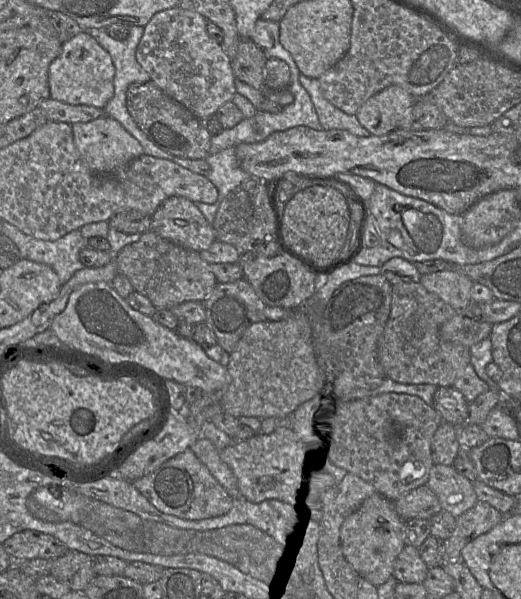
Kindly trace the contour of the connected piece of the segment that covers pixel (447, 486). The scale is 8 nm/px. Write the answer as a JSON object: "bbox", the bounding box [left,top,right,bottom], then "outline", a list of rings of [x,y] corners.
{"bbox":[426,464,478,518],"outline":[[[434,464],[426,486],[435,493],[442,510],[455,518],[478,502],[473,483],[459,474],[452,465]]]}

